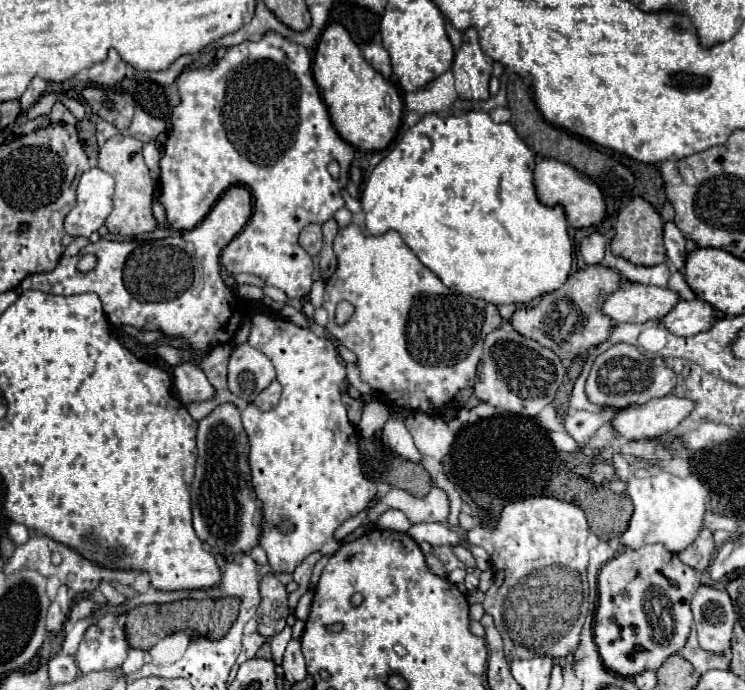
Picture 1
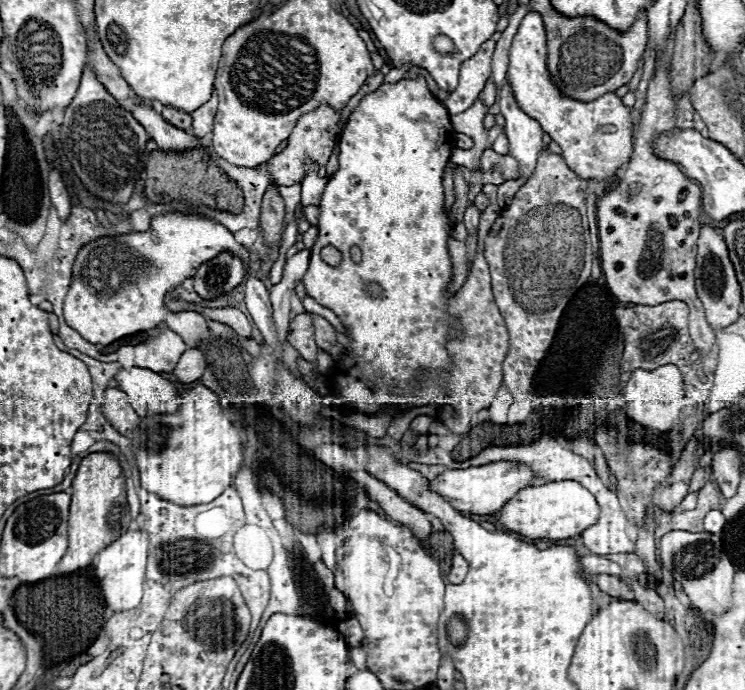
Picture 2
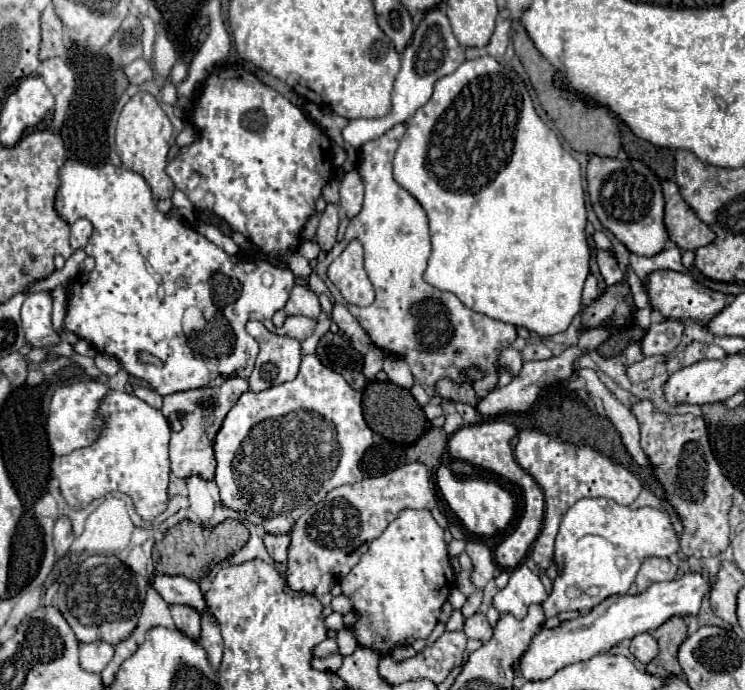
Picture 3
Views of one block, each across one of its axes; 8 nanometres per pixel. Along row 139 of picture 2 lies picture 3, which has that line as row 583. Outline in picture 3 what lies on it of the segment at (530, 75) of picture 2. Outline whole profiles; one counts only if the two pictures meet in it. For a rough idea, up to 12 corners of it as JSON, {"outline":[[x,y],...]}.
{"outline":[[578,500],[556,536],[546,618],[626,594],[672,558],[662,508]]}

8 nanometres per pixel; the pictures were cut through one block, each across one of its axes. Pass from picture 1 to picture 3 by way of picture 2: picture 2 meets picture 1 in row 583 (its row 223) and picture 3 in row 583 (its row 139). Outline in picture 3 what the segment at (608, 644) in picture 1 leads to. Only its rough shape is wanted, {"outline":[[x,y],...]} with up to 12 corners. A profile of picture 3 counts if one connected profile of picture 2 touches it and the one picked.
{"outline":[[648,558],[638,576],[638,592],[674,580],[676,566],[664,558]]}

